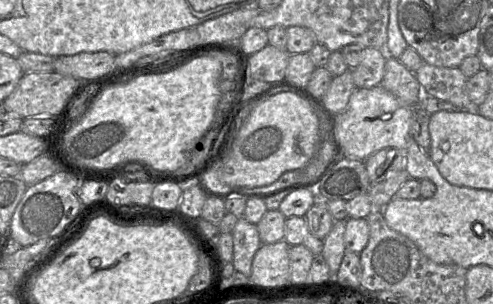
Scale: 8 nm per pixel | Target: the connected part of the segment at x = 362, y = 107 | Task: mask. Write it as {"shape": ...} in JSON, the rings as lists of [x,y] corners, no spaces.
{"shape":[[[382,85],[372,88],[356,88],[351,94],[346,108],[329,119],[331,123],[334,123],[334,135],[340,150],[340,156],[336,156],[331,160],[332,165],[339,161],[339,157],[365,161],[369,156],[384,148],[397,148],[404,152],[408,138],[411,136],[413,113],[414,107],[402,105]]]}

